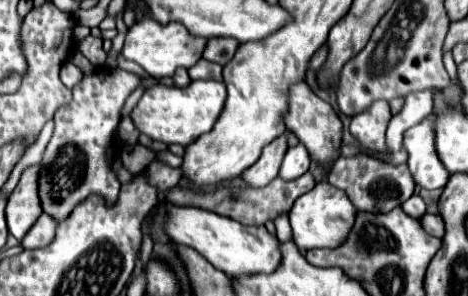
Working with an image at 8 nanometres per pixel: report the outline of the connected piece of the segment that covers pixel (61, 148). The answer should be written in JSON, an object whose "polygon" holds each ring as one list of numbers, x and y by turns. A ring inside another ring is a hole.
{"polygon":[[97,67,73,87,73,101,55,111,55,131,45,149,39,173,39,197,43,211,63,221,77,203,93,193,103,195,109,205,115,203,121,183,107,165,107,147,115,137,125,99,137,89,139,81,141,79,135,73]]}

